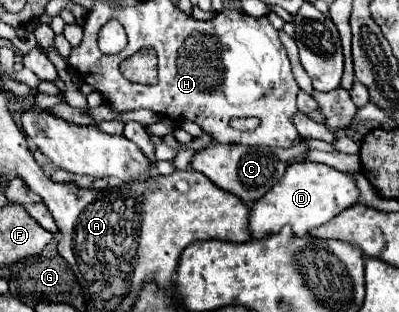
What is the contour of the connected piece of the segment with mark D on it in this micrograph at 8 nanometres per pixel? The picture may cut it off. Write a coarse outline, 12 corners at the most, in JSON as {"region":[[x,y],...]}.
{"region":[[316,162],[288,166],[250,206],[250,234],[290,224],[298,236],[358,202],[352,176]]}

